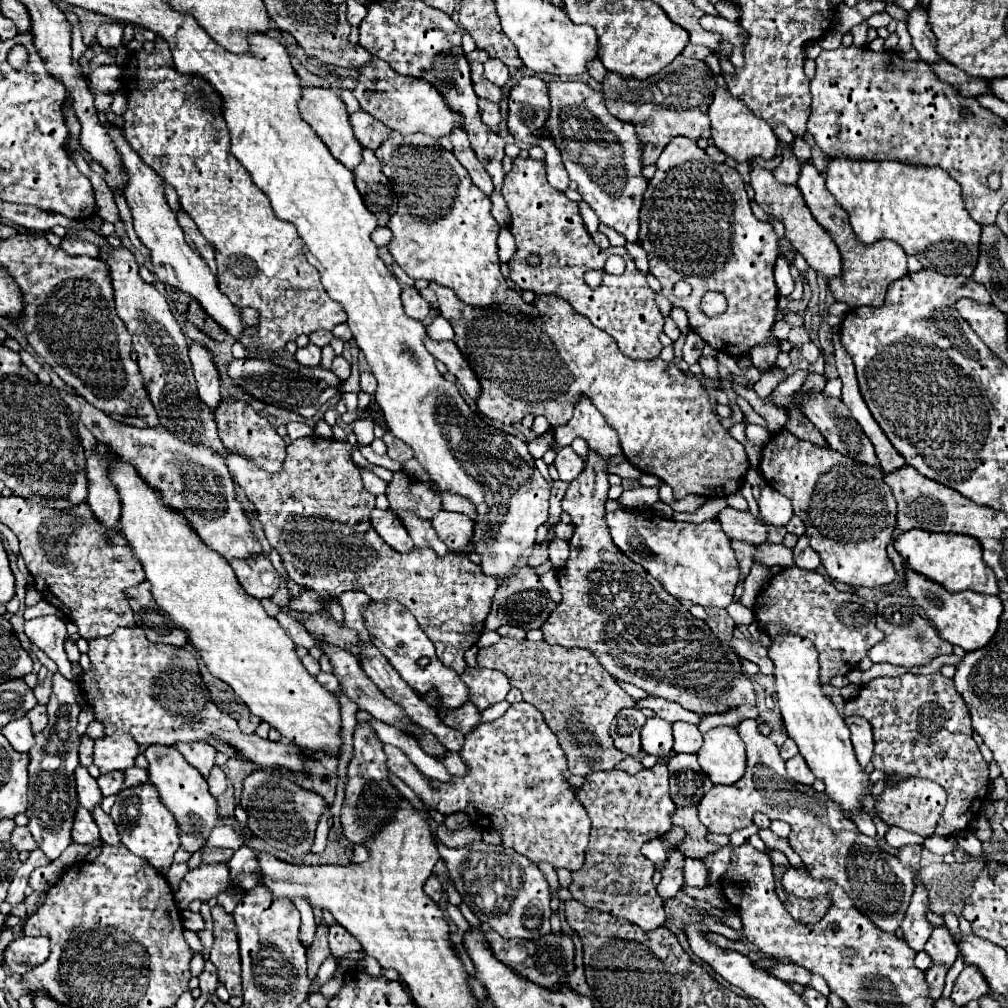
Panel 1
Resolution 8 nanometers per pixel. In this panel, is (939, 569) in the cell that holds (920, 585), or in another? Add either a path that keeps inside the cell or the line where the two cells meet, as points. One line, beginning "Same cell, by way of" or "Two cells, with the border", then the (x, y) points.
Two cells, with the border (905, 561), (912, 567), (912, 570), (927, 576), (930, 580), (938, 582), (938, 584), (942, 584), (950, 592), (971, 590), (982, 594), (998, 595)

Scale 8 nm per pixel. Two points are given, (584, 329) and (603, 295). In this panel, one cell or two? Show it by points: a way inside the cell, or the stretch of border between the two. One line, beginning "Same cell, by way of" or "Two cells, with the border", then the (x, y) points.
Two cells, with the border (541, 296), (554, 295), (569, 302), (578, 311), (578, 314), (586, 316), (594, 326), (610, 334), (616, 340), (618, 348), (631, 358)

